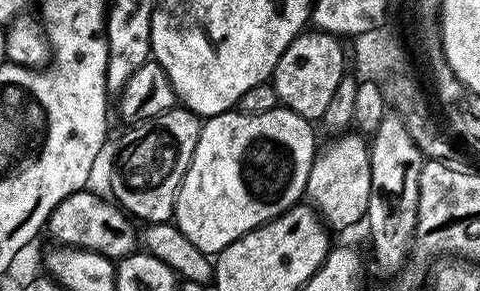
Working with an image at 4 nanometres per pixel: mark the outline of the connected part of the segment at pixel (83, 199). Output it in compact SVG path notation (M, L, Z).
M92 191L69 195L49 215L45 226L46 236L51 236L56 246L88 249L112 259L128 257L137 249L137 229L118 204L102 201Z

